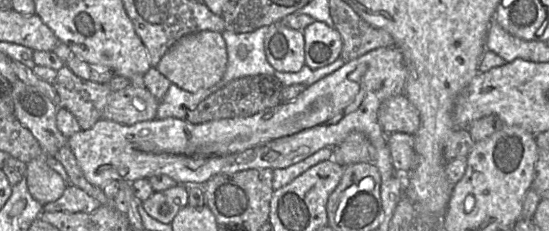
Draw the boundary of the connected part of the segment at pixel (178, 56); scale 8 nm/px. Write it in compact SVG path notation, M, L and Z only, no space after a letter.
M200 31L179 39L156 66L172 84L195 93L218 83L227 68L228 55L225 40L220 32Z

